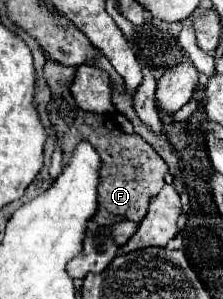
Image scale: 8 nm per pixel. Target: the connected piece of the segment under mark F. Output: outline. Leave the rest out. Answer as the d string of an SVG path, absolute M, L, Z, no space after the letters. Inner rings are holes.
M46 60L44 66L44 78L52 90L52 100L48 102L48 114L50 122L54 124L58 138L62 136L62 150L64 150L64 164L68 162L74 146L80 140L88 140L102 158L102 170L100 170L100 184L98 184L98 212L94 214L92 222L96 226L108 226L116 218L128 218L132 222L140 222L148 210L148 202L152 196L156 196L164 188L164 176L168 174L168 166L164 160L154 152L154 148L144 142L138 134L126 134L122 128L114 122L110 116L84 112L82 108L76 108L70 86L74 82L76 68L54 64L54 60ZM58 100L64 108L58 108Z

